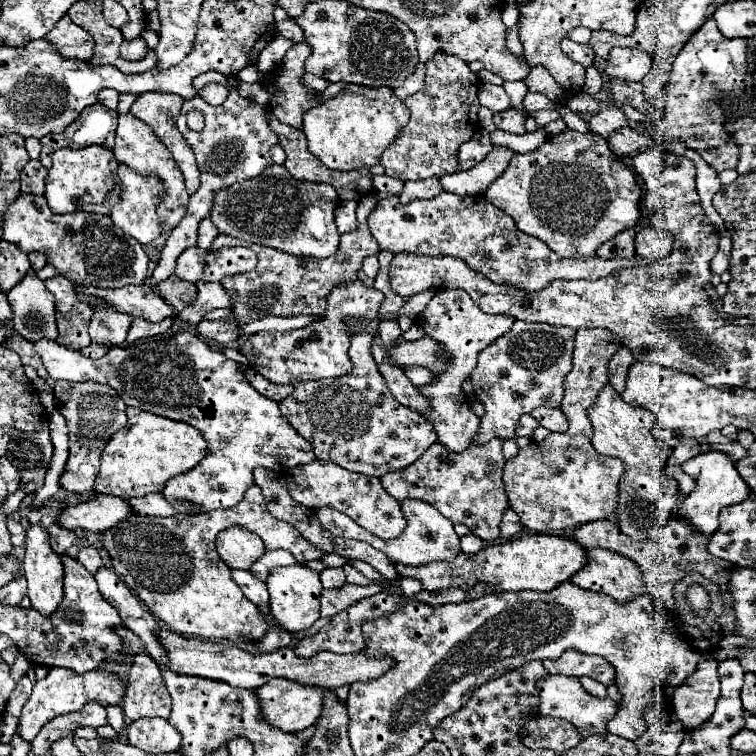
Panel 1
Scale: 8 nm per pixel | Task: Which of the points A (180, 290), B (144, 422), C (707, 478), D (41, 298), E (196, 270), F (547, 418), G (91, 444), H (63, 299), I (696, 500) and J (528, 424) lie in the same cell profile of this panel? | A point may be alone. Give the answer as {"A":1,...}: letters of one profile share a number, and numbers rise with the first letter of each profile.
{"A":1,"B":2,"C":3,"D":4,"E":5,"F":6,"G":7,"H":8,"I":3,"J":9}

